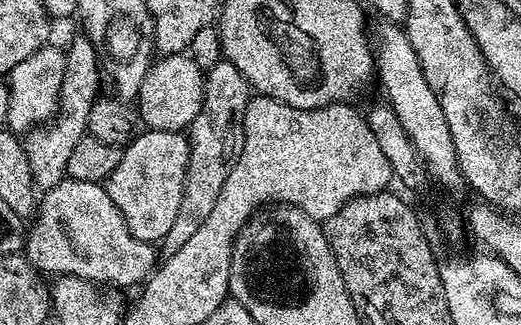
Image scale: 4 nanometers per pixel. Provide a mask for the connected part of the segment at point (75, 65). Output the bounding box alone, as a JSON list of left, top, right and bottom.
[25,35,101,191]

